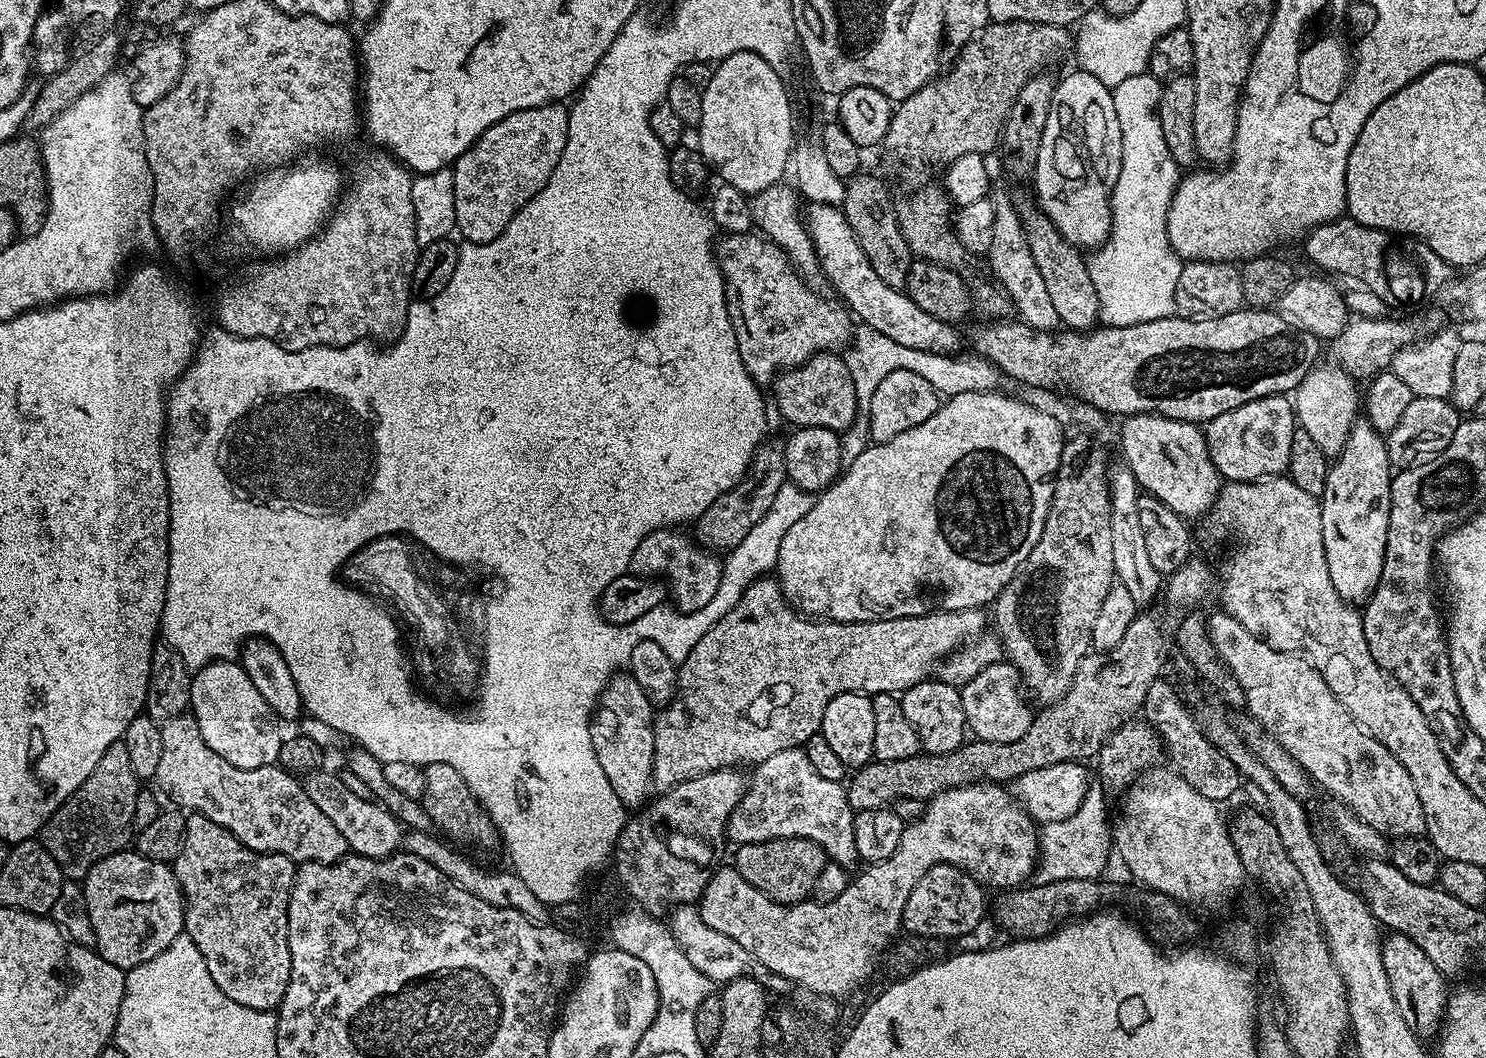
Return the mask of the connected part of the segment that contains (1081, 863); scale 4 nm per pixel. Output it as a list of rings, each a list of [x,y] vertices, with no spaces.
[[[1100,786],[1089,787],[1084,795],[1082,806],[1070,814],[1070,818],[1051,820],[1043,825],[1038,832],[1038,859],[1034,869],[1034,880],[1037,884],[1053,884],[1063,880],[1100,880],[1103,872],[1108,868],[1108,859],[1113,859],[1114,845],[1110,829],[1110,816],[1104,810],[1105,789]]]

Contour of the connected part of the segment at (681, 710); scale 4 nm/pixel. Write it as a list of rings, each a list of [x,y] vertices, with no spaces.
[[[757,578],[753,580],[742,594],[738,606],[730,610],[730,614],[713,619],[712,624],[696,640],[696,645],[689,650],[678,664],[678,691],[671,704],[663,705],[654,720],[654,766],[652,767],[652,782],[657,793],[663,794],[675,784],[686,782],[690,778],[698,778],[698,774],[710,774],[714,770],[736,768],[737,765],[748,763],[755,766],[761,760],[770,758],[770,754],[778,754],[782,750],[790,750],[807,745],[810,737],[817,735],[822,722],[822,714],[826,714],[826,706],[838,694],[843,692],[863,692],[875,694],[890,692],[903,694],[910,686],[929,679],[928,672],[937,667],[952,652],[957,652],[965,644],[975,641],[985,631],[984,615],[979,608],[962,610],[961,612],[931,612],[925,616],[907,616],[893,620],[871,620],[857,624],[839,624],[837,620],[809,618],[796,611],[782,594],[780,581],[775,578]]]

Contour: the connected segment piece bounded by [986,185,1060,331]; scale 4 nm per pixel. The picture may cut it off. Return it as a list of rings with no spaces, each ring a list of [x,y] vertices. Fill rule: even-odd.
[[[993,185],[990,199],[995,210],[994,226],[988,240],[986,255],[995,274],[997,283],[1008,293],[1019,319],[1030,325],[1035,331],[1055,331],[1059,320],[1047,293],[1046,282],[1035,265],[1034,256],[1030,252],[1028,239],[1025,236],[1023,221],[1016,211],[1013,197],[1000,186]]]

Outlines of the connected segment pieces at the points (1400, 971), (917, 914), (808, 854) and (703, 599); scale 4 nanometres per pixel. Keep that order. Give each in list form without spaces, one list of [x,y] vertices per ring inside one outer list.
[[[1389,931],[1383,937],[1380,945],[1382,950],[1382,966],[1386,966],[1386,978],[1390,978],[1390,990],[1394,990],[1394,1002],[1398,1002],[1398,1011],[1410,1026],[1417,1038],[1435,1037],[1440,1031],[1444,1018],[1444,1005],[1450,995],[1449,989],[1444,989],[1446,978],[1426,958],[1426,950],[1421,950],[1415,942],[1410,942],[1406,934]]]
[[[939,864],[926,874],[922,874],[918,886],[910,890],[910,898],[906,898],[906,910],[902,910],[900,919],[903,931],[909,932],[912,938],[929,938],[928,936],[968,936],[980,924],[984,916],[984,892],[981,884],[969,874],[962,871],[958,866]]]
[[[778,838],[742,844],[735,851],[734,867],[738,874],[742,874],[750,886],[779,904],[805,903],[815,893],[818,874],[822,874],[826,863],[823,846],[806,838]]]
[[[659,528],[642,542],[638,542],[638,550],[628,563],[631,575],[651,576],[664,581],[670,600],[673,600],[684,612],[699,614],[702,606],[707,606],[710,598],[718,590],[718,581],[722,579],[722,560],[715,551],[701,548],[691,535],[676,528]]]

